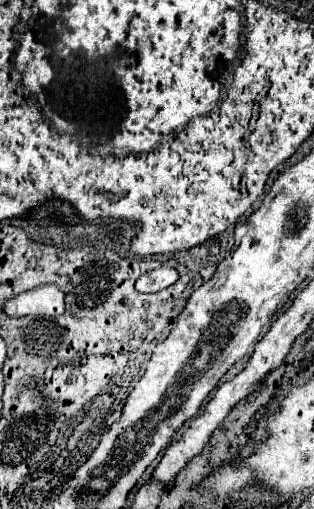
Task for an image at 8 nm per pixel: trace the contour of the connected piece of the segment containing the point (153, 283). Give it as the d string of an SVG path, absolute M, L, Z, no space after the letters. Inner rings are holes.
M162 265L154 271L140 275L140 279L136 281L136 289L140 293L158 293L162 289L172 287L176 281L178 281L178 271L170 265Z

